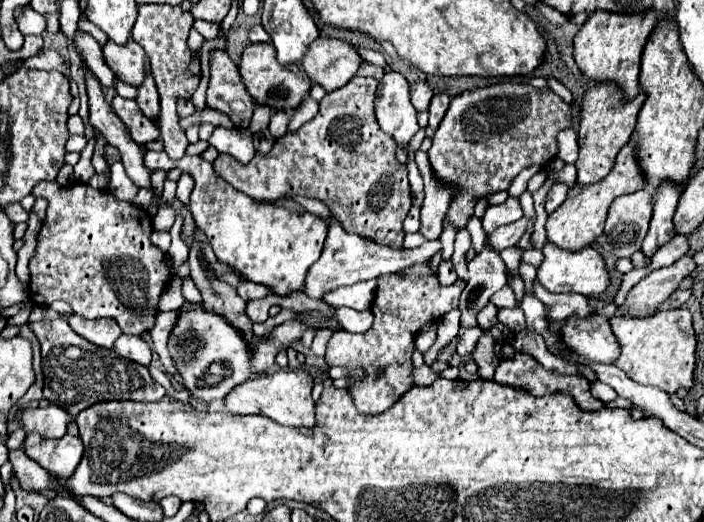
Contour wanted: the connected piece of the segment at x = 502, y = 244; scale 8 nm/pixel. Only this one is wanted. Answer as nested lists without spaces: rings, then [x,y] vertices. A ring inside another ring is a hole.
[[[526,217],[520,219],[520,223],[512,223],[506,227],[496,227],[492,233],[486,235],[486,245],[494,249],[496,253],[504,251],[506,247],[514,247],[518,239],[522,237],[522,231],[526,231]]]

